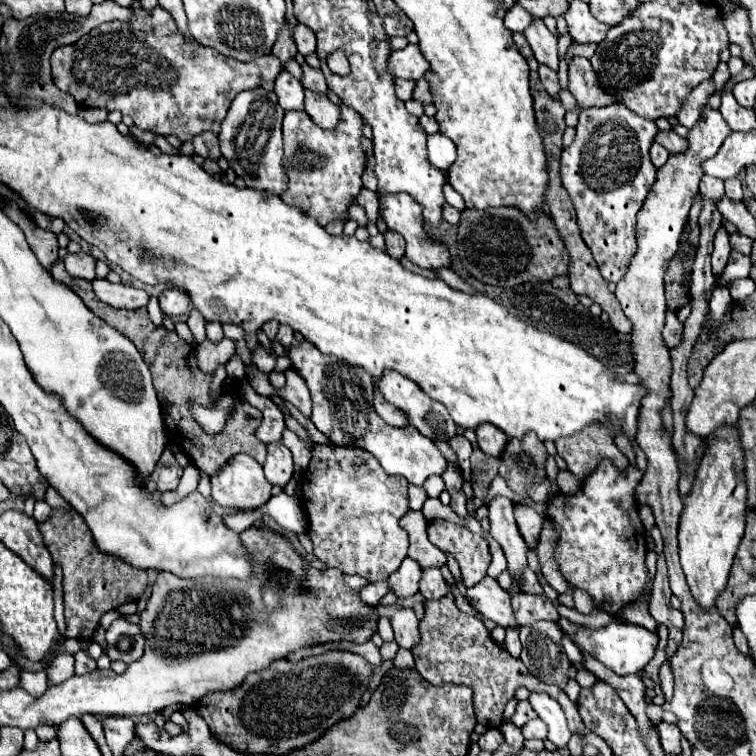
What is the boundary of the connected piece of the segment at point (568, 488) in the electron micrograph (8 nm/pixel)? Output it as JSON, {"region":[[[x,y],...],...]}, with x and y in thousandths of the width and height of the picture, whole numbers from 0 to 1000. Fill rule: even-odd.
{"region":[[[746,620],[738,623],[735,639],[738,639],[738,644],[741,644],[743,652],[762,652],[767,647],[767,634],[762,634],[757,626],[751,626]]]}

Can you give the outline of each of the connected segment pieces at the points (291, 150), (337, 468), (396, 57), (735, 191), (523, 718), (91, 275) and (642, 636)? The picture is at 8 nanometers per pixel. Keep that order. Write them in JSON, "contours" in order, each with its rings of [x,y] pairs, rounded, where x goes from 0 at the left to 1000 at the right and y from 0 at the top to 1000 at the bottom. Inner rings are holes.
{"contours":[[[[450,139],[450,163],[442,171],[423,171],[405,147],[378,147],[376,176],[376,224],[381,231],[381,250],[373,258],[378,271],[394,274],[426,300],[437,292],[460,292],[460,274],[471,266],[479,250],[479,229],[484,221],[484,202],[479,200],[481,155],[460,139]]],[[[415,589],[413,594],[413,610],[402,626],[402,642],[399,642],[399,665],[402,665],[402,673],[405,673],[405,681],[407,681],[407,710],[413,713],[413,721],[415,721],[415,734],[431,745],[434,750],[444,750],[450,753],[452,758],[458,761],[479,761],[484,763],[487,769],[508,769],[513,766],[532,745],[532,739],[537,737],[537,729],[540,729],[540,708],[529,700],[526,689],[529,684],[534,681],[534,676],[540,676],[540,636],[534,631],[521,631],[521,628],[513,628],[508,626],[508,620],[503,618],[503,612],[497,607],[492,607],[492,602],[487,597],[479,597],[474,591],[450,591],[450,589]]],[[[540,60],[532,67],[519,67],[516,81],[513,81],[513,91],[524,102],[553,107],[561,102],[561,94],[566,94],[566,81],[556,70],[553,60]]],[[[974,234],[958,239],[959,258],[971,265],[981,266],[983,251],[979,238]]],[[[688,927],[685,930],[685,935],[683,935],[683,943],[680,943],[680,948],[677,948],[677,956],[683,959],[683,962],[690,962],[693,956],[698,956],[701,951],[709,951],[712,946],[709,946],[709,940],[701,935],[701,930],[698,927]]],[[[90,335],[85,337],[85,351],[87,351],[87,358],[95,364],[95,366],[106,366],[106,369],[114,369],[114,372],[122,372],[127,369],[127,343],[116,335]]],[[[810,821],[807,827],[796,829],[796,832],[767,829],[762,837],[762,851],[767,856],[772,856],[780,866],[786,866],[791,874],[796,874],[812,890],[833,893],[833,890],[847,890],[852,885],[852,880],[865,869],[868,856],[870,856],[870,837],[862,837],[862,835],[852,832],[849,827]]]]}

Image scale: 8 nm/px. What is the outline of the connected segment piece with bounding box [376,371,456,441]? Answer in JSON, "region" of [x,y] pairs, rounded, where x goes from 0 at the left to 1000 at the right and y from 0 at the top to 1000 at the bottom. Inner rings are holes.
{"region":[[[508,491],[508,496],[497,504],[497,512],[503,515],[505,525],[524,536],[526,541],[532,541],[534,546],[540,546],[540,554],[542,554],[542,562],[548,562],[561,578],[569,578],[569,581],[587,581],[587,583],[595,583],[603,573],[603,560],[598,557],[598,552],[593,549],[590,538],[579,530],[571,530],[566,522],[561,522],[561,517],[556,517],[556,512],[550,512],[550,507],[545,507],[540,499],[524,493],[524,491]]]}

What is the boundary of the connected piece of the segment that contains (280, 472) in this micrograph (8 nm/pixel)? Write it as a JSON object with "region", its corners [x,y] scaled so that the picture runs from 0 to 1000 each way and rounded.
{"region":[[[357,586],[354,589],[354,604],[349,612],[349,626],[352,634],[360,642],[370,642],[376,644],[384,631],[386,631],[386,599],[381,597],[381,591],[376,591],[373,586]]]}

